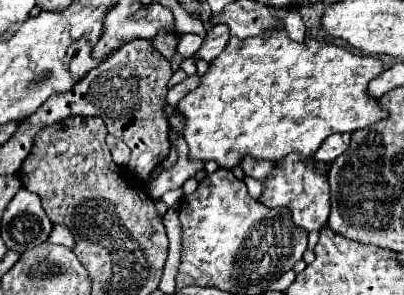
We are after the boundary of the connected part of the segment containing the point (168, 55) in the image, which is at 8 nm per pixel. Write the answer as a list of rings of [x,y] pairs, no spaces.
[[[175,27],[171,29],[159,29],[159,33],[151,39],[151,45],[165,57],[165,59],[173,59],[173,53],[175,53],[175,47],[179,43],[179,33]]]

